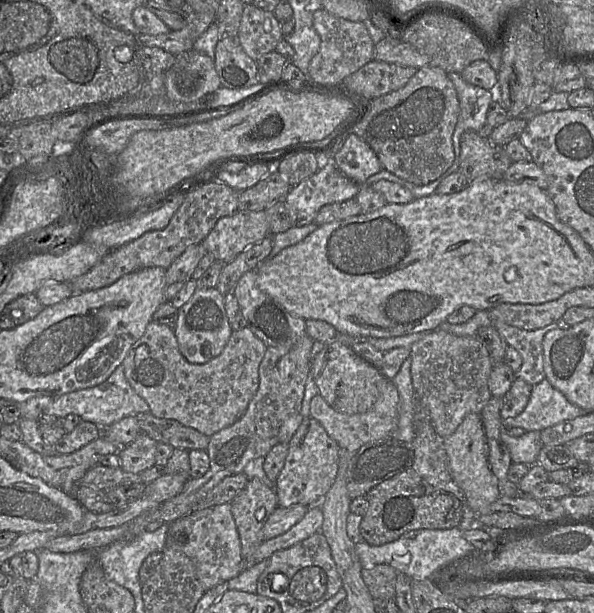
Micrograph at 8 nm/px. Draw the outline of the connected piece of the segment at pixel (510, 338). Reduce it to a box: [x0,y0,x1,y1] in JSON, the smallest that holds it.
[494,318,570,386]

